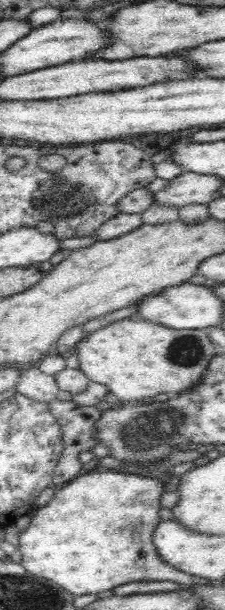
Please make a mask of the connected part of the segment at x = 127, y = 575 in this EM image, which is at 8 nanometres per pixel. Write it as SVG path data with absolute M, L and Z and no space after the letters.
M98 469L83 472L61 488L56 489L52 499L44 506L35 507L27 528L19 532L16 549L21 554L21 565L32 576L41 576L45 580L55 580L57 586L69 594L97 594L104 590L117 588L129 582L175 582L180 586L208 584L207 580L194 578L185 572L179 572L157 555L157 549L151 541L151 532L159 524L159 496L165 492L165 484L157 478L135 474Z

